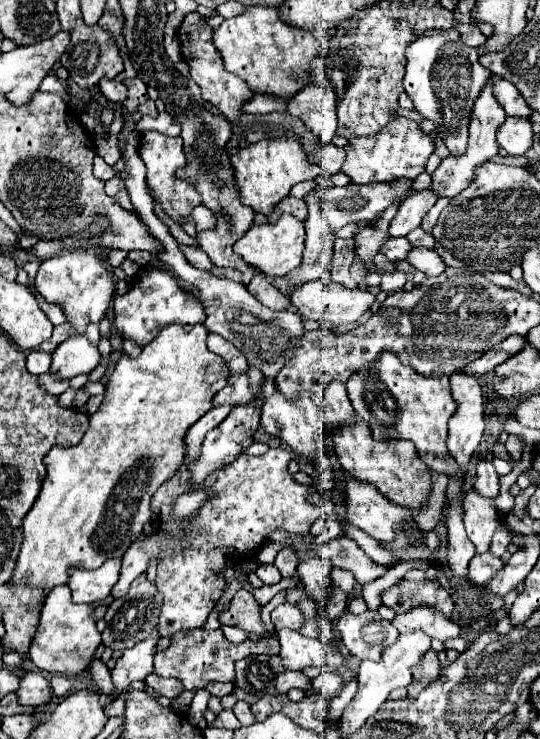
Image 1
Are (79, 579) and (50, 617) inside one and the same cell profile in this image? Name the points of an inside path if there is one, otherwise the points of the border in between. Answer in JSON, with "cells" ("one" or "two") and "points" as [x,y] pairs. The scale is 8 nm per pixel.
{"cells":"two","points":[[67,583],[72,592],[73,602],[76,602],[77,604],[92,604]]}

